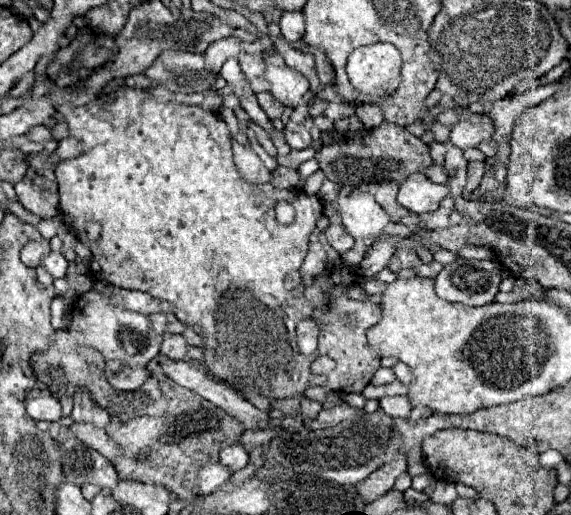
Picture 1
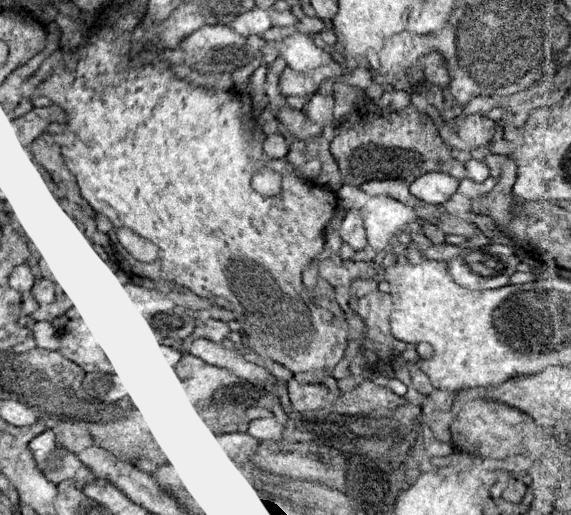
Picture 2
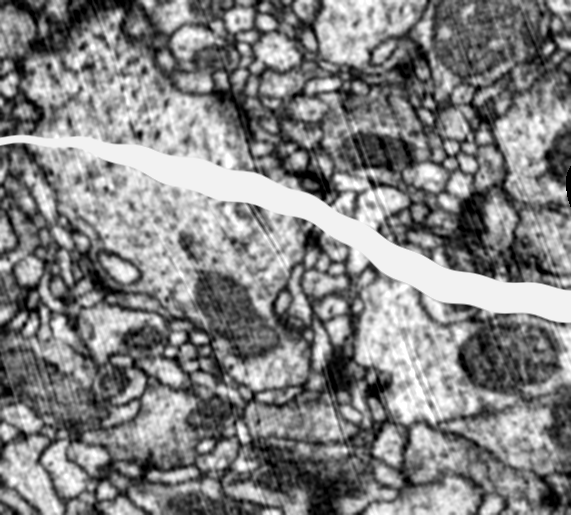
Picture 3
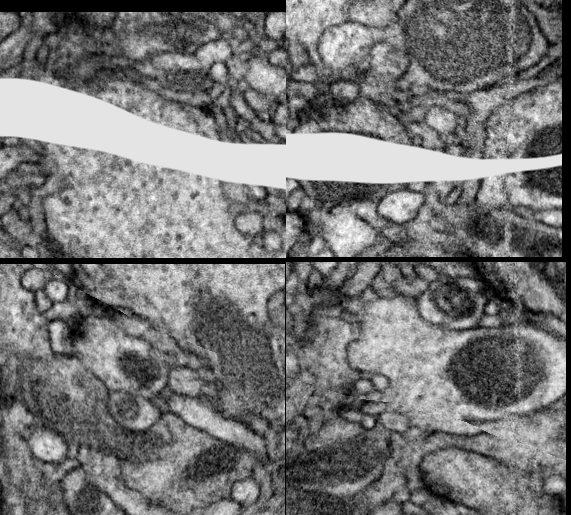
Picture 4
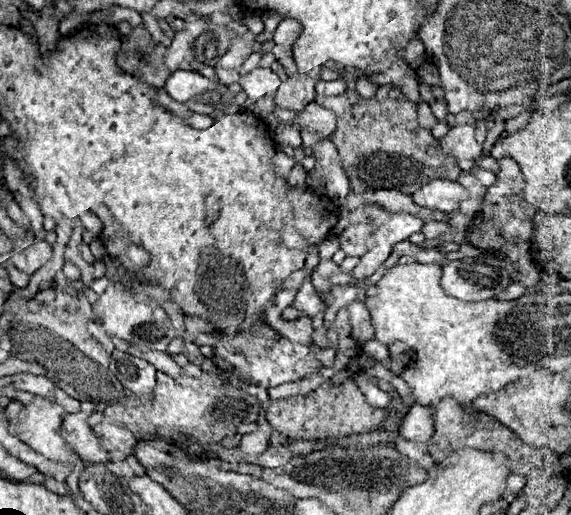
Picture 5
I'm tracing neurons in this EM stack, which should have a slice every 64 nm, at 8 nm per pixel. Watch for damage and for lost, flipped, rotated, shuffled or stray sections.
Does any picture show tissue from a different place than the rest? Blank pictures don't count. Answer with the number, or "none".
none

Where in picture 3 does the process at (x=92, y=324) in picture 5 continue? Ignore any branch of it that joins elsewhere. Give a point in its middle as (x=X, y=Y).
(x=60, y=325)

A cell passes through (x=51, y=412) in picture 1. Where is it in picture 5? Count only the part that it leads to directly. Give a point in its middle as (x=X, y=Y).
(x=39, y=386)

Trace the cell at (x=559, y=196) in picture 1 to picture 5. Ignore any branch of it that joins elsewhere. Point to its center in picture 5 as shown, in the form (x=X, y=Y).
(x=570, y=165)

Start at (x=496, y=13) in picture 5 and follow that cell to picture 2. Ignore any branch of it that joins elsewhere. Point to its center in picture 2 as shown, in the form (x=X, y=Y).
(x=497, y=41)

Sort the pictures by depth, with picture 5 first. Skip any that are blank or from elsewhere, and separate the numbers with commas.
5, 3, 2, 4, 1

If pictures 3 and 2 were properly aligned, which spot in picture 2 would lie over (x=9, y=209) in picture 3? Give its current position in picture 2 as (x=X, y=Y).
(x=2, y=216)

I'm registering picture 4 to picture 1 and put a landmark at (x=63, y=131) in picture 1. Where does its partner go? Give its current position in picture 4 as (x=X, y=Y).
(x=51, y=167)

